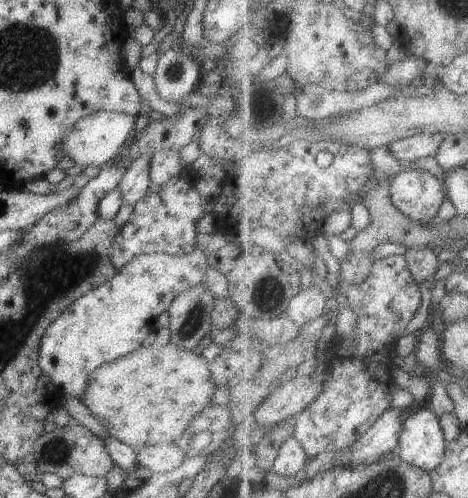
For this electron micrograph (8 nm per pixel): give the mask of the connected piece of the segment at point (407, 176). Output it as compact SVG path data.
M410 169L409 171L400 173L394 176L392 180L391 193L393 194L394 204L405 212L410 218L415 221L422 221L424 223L432 223L439 220L438 214L446 202L446 187L444 181L438 178L430 171L423 171L420 169Z

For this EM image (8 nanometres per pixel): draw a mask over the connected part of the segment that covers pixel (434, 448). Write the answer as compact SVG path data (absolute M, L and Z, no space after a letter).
M430 407L406 417L399 449L406 462L431 473L446 462L448 449L445 427Z

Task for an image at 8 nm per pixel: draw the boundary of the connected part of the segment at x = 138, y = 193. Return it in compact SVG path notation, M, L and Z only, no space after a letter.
M144 154L135 158L118 183L117 189L121 192L123 205L131 204L134 206L148 194L148 188L151 185L149 177L151 156Z

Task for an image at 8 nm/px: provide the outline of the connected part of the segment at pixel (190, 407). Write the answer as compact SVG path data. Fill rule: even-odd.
M168 343L164 346L150 345L138 347L138 350L101 364L89 376L89 383L83 395L83 417L92 416L105 425L110 437L129 444L138 452L138 448L150 445L163 445L175 442L190 424L190 421L206 407L214 403L217 394L216 384L211 377L211 363L206 355L196 355L193 351Z

